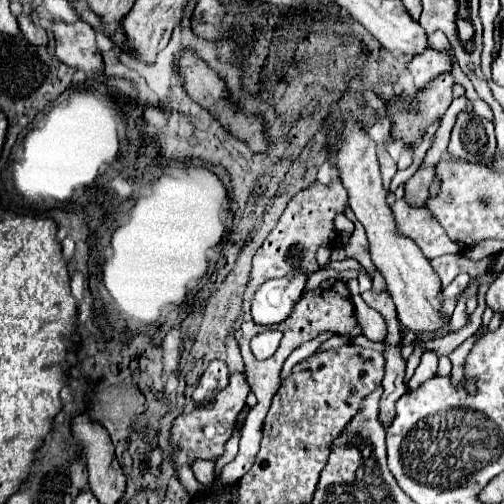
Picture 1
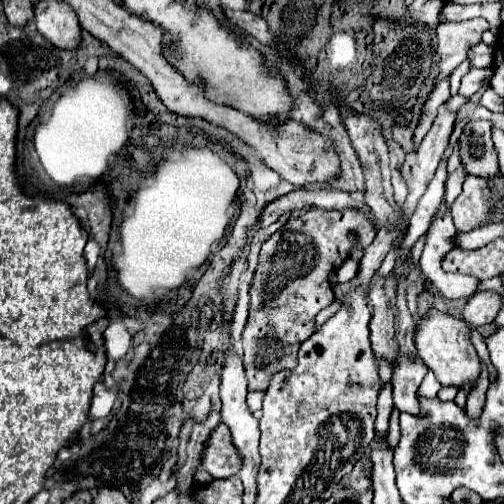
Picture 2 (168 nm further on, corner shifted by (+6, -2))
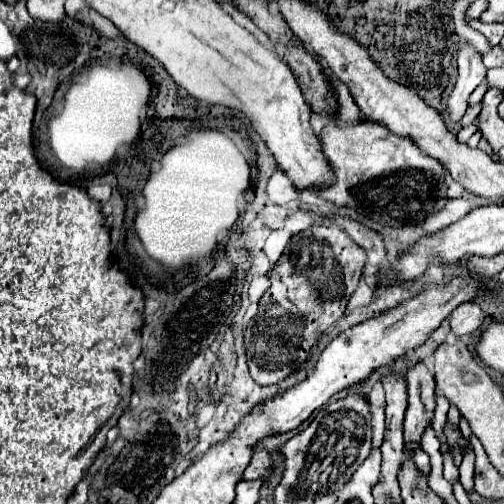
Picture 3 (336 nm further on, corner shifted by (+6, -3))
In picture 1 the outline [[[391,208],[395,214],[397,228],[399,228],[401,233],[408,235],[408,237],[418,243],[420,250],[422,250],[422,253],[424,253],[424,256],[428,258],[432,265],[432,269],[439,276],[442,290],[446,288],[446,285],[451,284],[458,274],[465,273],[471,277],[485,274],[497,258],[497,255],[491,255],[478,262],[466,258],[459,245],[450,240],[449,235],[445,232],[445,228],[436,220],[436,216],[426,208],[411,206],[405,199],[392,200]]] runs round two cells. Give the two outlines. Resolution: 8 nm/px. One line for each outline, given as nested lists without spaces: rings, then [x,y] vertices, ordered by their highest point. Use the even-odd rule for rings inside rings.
[[[405,199],[392,200],[391,208],[399,231],[417,242],[428,260],[462,252],[430,210],[411,206]]]
[[[464,253],[444,254],[433,260],[429,260],[432,269],[440,278],[441,289],[446,288],[446,285],[451,284],[455,276],[465,273],[471,277],[477,277],[485,274],[497,255],[491,255],[479,260],[478,262],[469,260]]]

